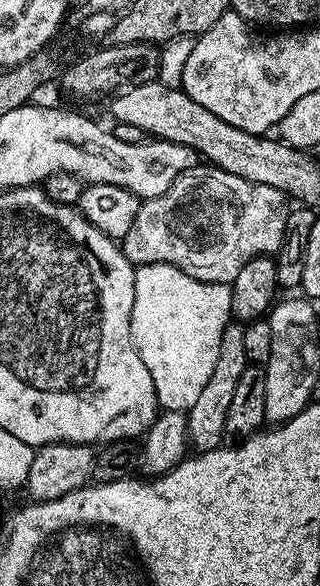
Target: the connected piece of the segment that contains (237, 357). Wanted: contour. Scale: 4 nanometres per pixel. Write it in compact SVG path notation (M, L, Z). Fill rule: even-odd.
M230 321L223 329L223 335L219 337L219 357L215 357L215 369L211 369L211 378L207 380L207 385L203 385L195 405L191 405L191 409L185 415L189 447L194 452L218 450L226 438L227 408L231 405L239 377L243 377L243 369L250 366L247 348L243 346L244 332L244 326L236 321Z

